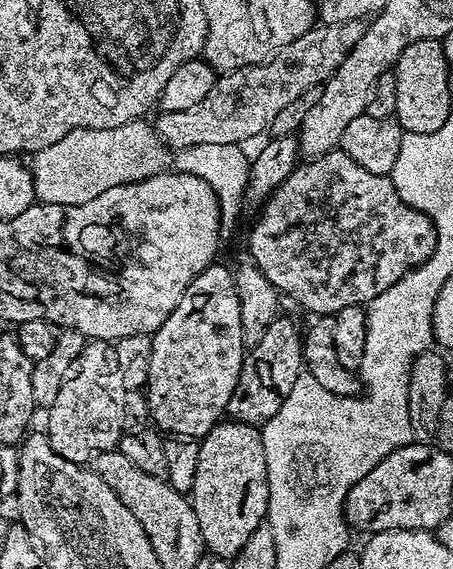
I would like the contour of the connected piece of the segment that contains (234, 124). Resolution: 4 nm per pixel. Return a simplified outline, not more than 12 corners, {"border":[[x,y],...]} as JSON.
{"border":[[368,19],[324,23],[160,111],[169,148],[247,144],[328,78]]}

